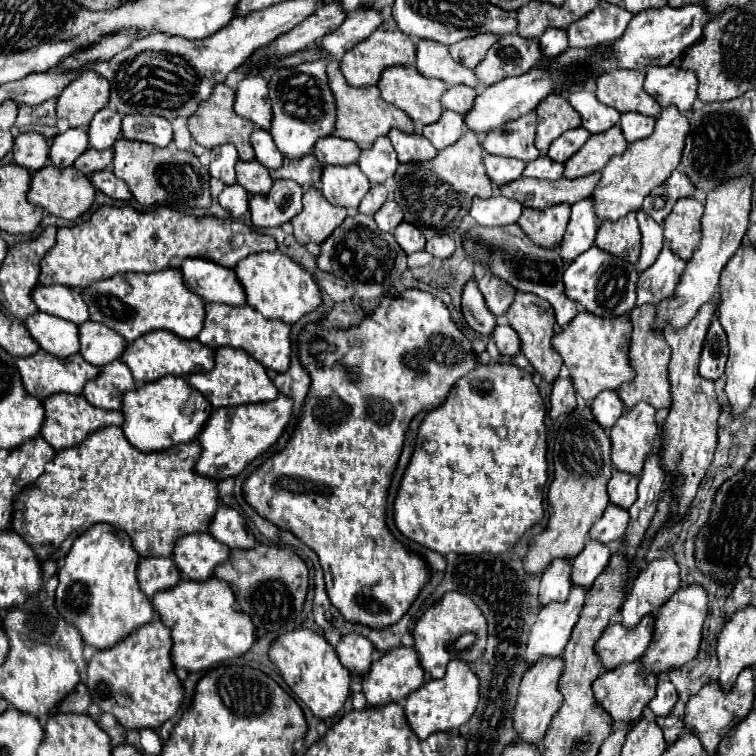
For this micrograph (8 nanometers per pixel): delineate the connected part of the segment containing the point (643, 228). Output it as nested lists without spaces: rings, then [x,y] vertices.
[[[638,211],[636,219],[638,219],[638,225],[640,225],[640,233],[642,233],[642,253],[640,253],[636,267],[638,267],[638,271],[644,271],[660,255],[662,227],[654,219],[650,219],[650,215],[646,215],[644,211]]]

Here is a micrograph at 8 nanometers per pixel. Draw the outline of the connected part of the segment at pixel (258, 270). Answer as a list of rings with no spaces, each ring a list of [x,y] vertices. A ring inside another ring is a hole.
[[[278,249],[272,253],[254,253],[250,257],[244,257],[234,267],[234,273],[238,283],[244,287],[246,303],[266,319],[282,319],[284,323],[296,323],[300,317],[314,311],[322,303],[318,285],[314,283],[312,275]]]

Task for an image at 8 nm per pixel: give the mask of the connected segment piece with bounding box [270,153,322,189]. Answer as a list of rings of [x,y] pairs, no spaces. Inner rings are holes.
[[[312,153],[300,157],[300,159],[284,159],[284,165],[280,169],[270,171],[272,179],[294,179],[304,189],[318,183],[322,177],[322,165],[318,159],[314,159]]]

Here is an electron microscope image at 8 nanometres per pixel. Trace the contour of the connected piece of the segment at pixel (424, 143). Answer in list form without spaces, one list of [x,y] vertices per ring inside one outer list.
[[[392,129],[388,133],[396,153],[398,153],[398,161],[400,163],[410,163],[410,161],[420,161],[420,159],[434,159],[434,155],[438,153],[434,149],[434,145],[420,133],[404,133],[400,129]]]

